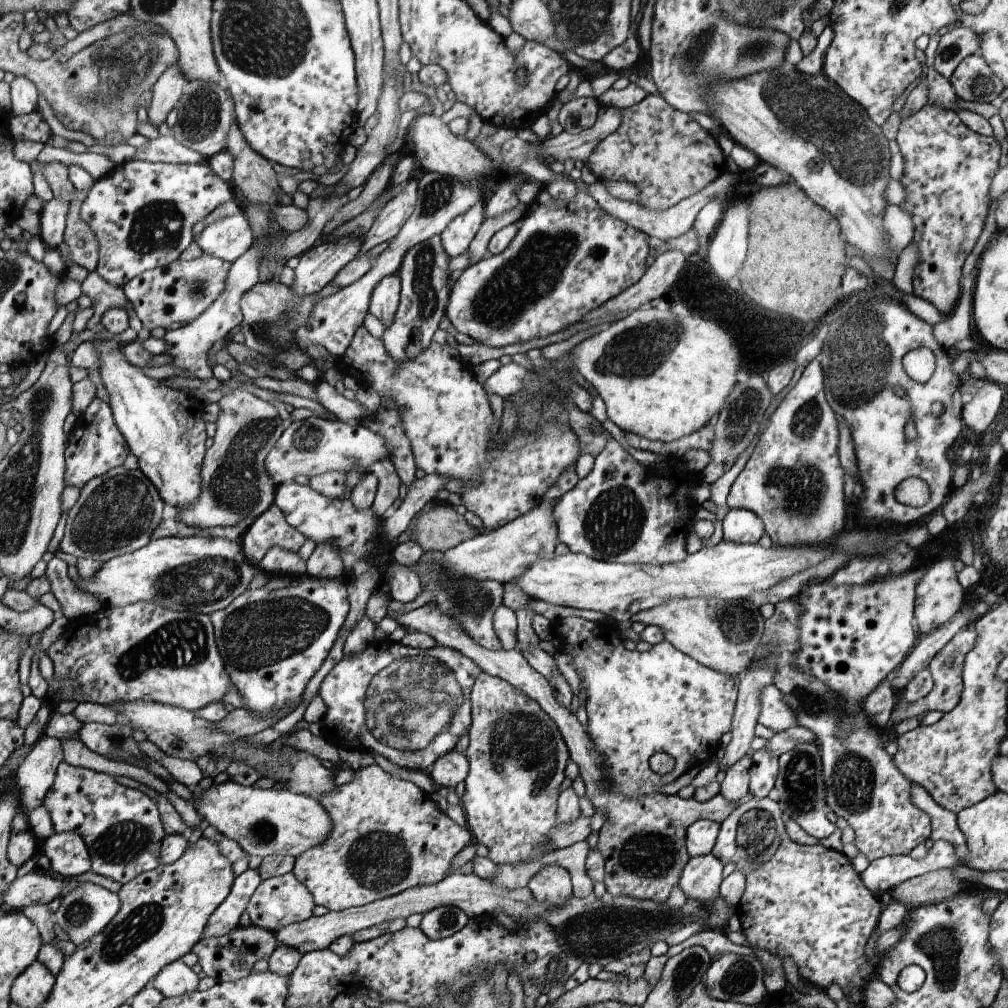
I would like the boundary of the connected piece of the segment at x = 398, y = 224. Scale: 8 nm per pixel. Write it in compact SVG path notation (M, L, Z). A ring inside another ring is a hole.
M408 180L406 188L382 207L381 212L366 233L362 248L356 258L366 254L374 246L394 238L402 230L406 220L412 216L416 201L417 183L414 180Z

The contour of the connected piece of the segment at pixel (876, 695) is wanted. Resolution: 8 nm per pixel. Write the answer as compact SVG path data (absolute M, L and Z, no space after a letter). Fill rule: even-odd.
M884 679L876 686L876 690L866 698L863 706L866 720L872 722L881 731L886 730L892 708L894 708L895 693L896 691L892 688L892 682Z

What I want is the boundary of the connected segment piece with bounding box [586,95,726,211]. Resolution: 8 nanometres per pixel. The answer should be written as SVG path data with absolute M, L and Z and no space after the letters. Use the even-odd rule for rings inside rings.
M654 95L625 108L620 128L594 147L586 163L598 181L626 181L638 186L640 204L648 210L667 211L726 174L724 154L716 140L687 113Z

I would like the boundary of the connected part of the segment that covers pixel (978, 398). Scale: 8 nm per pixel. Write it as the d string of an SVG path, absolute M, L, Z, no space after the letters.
M987 378L972 400L963 406L962 420L976 432L984 432L1000 412L1004 402L1004 388Z

